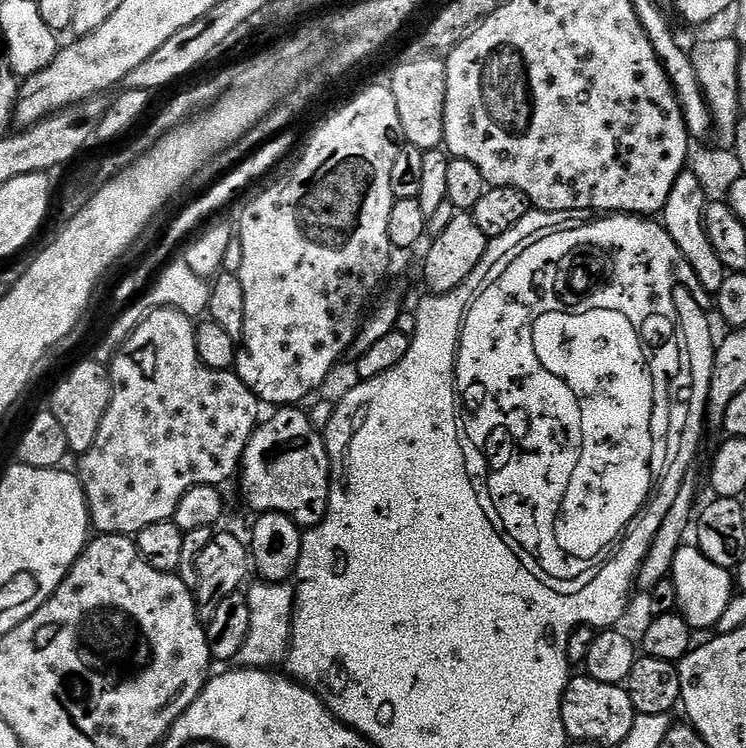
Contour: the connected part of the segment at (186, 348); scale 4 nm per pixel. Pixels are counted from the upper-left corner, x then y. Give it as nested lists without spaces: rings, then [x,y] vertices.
[[[157,308],[155,312],[149,312],[144,320],[132,331],[130,338],[117,350],[110,361],[112,374],[112,397],[110,406],[106,410],[106,418],[102,418],[102,426],[98,426],[98,438],[94,438],[94,446],[86,450],[80,457],[78,475],[82,482],[82,490],[86,494],[88,503],[88,518],[91,527],[97,533],[106,536],[130,536],[135,537],[137,532],[146,530],[146,526],[154,526],[154,522],[171,520],[178,510],[178,502],[182,502],[182,494],[194,490],[194,486],[206,486],[214,484],[223,485],[223,480],[228,480],[237,475],[238,469],[244,459],[244,451],[250,442],[253,432],[261,423],[261,401],[245,386],[235,371],[219,372],[213,368],[207,368],[198,358],[198,346],[196,345],[196,329],[193,317],[182,314],[173,308]]]

